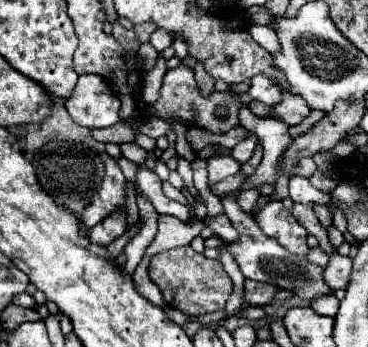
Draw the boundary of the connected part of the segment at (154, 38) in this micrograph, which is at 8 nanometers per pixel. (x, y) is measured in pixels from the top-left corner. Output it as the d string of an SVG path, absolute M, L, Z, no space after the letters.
M155 30L151 34L151 44L155 46L157 52L163 52L165 48L169 48L173 44L173 36L167 34L167 30Z

